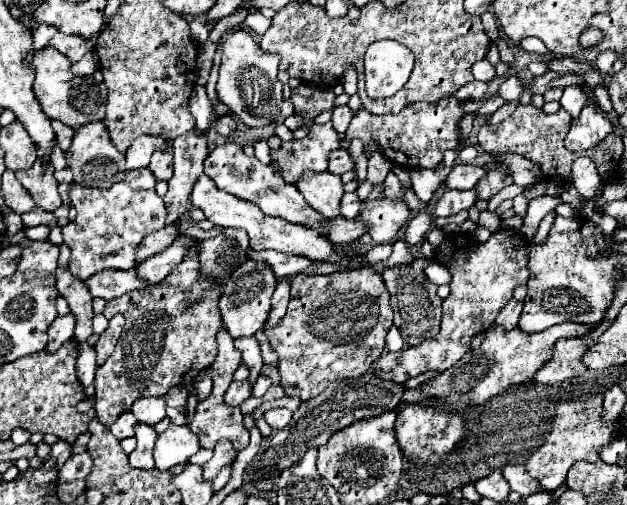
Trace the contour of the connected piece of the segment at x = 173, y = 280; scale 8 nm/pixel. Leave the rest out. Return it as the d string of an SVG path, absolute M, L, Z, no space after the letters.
M191 248L187 258L159 284L107 302L105 318L123 314L127 322L115 352L95 374L95 412L101 424L111 426L141 396L165 396L173 386L193 384L215 362L215 334L223 328L219 314L223 288L221 278L203 276L199 268L199 248Z

